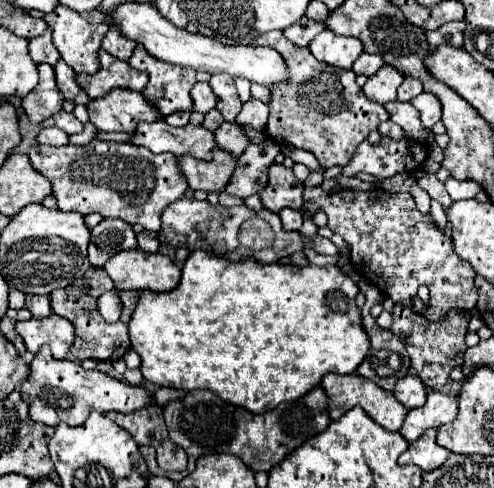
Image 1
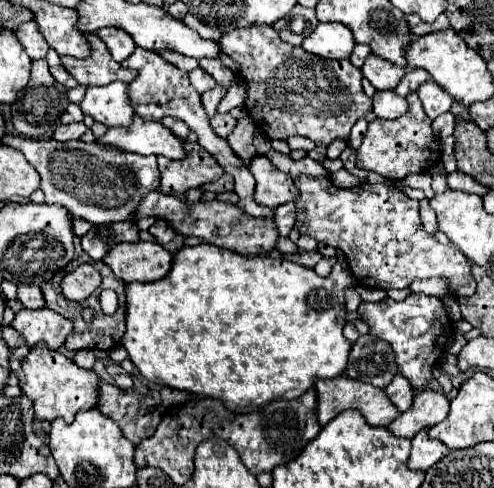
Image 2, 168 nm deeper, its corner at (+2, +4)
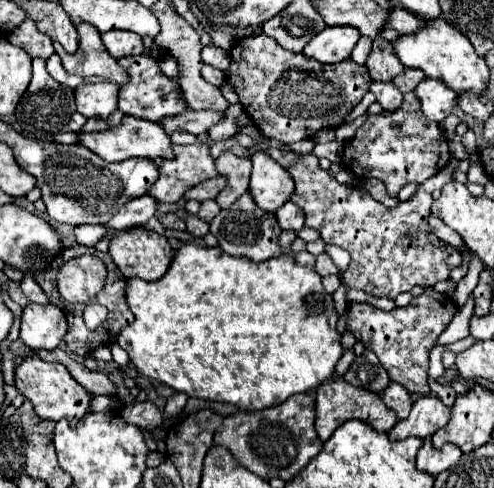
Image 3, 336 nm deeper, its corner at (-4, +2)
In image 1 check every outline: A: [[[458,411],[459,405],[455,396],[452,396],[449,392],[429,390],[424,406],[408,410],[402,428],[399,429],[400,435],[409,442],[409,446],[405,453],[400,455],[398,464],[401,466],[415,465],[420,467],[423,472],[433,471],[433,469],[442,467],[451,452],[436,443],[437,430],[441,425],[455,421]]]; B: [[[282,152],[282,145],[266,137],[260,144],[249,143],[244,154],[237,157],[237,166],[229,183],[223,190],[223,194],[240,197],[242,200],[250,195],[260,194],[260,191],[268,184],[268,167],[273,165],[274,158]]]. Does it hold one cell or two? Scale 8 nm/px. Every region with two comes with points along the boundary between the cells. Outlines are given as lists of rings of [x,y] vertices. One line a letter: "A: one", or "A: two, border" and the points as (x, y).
A: two, border (436, 430), (431, 427), (409, 443)
B: one

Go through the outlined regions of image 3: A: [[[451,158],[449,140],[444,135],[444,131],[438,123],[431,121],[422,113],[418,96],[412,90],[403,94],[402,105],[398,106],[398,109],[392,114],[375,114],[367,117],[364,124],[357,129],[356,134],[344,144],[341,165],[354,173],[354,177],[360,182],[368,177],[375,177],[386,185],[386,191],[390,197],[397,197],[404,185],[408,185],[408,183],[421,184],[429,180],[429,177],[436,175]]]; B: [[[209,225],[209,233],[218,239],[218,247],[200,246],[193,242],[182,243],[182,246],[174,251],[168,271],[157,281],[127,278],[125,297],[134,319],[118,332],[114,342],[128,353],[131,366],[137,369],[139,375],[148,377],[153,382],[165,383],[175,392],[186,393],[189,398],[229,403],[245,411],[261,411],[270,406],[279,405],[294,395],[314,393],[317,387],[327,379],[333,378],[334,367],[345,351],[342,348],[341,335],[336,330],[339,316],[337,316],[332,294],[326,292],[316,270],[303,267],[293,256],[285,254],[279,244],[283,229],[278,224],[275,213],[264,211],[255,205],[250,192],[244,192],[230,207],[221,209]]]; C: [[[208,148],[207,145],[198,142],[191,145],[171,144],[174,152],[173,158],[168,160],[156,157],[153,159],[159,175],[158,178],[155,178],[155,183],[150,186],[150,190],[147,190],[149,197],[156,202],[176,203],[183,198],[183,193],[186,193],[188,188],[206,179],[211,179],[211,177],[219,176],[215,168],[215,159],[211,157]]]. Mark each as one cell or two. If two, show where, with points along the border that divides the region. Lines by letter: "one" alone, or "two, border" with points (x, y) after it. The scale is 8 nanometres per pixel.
A: one
B: two, border (218, 247), (221, 247), (230, 254), (245, 255), (257, 261), (277, 256), (283, 250)
C: one

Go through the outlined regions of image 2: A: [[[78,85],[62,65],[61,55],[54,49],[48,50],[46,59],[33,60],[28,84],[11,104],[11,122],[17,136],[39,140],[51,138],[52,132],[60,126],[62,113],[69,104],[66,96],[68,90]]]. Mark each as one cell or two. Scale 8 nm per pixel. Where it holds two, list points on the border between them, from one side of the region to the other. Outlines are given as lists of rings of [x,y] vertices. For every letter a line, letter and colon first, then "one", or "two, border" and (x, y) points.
A: two, border (46, 59), (51, 75), (68, 89)

